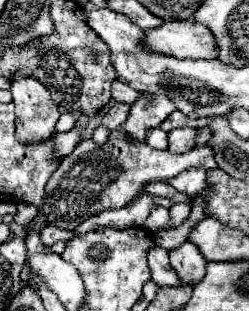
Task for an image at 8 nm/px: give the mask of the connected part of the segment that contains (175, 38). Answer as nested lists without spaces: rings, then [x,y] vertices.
[[[188,18],[186,22],[166,22],[160,28],[148,30],[144,46],[176,58],[218,58],[214,34],[210,34],[210,28],[194,22],[194,18]]]

